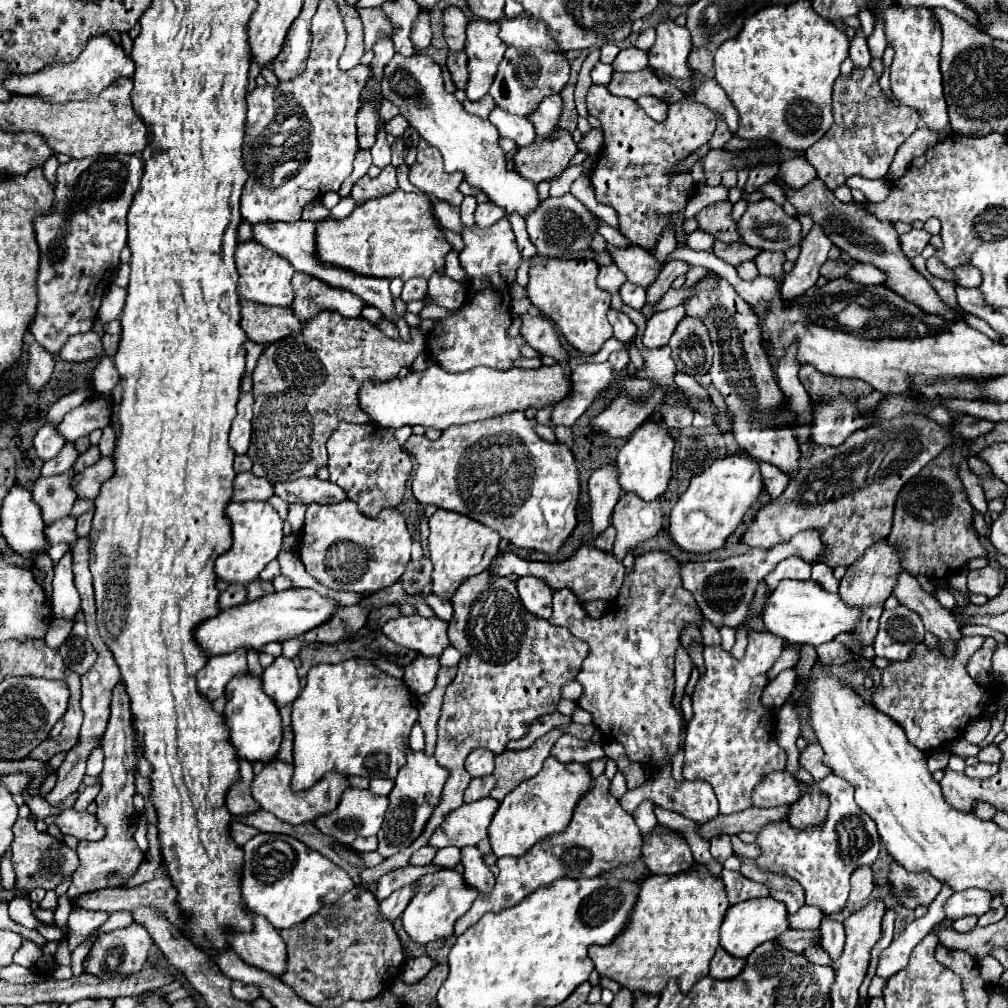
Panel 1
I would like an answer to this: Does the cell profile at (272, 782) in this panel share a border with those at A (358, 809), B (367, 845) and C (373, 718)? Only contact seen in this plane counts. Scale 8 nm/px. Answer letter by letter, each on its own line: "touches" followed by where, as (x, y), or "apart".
A: touches (335, 808)
B: apart
C: touches (315, 782)

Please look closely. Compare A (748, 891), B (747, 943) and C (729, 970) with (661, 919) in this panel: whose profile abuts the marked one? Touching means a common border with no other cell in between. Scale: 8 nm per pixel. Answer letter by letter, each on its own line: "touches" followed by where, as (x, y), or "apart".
A: touches (725, 891)
B: touches (721, 924)
C: touches (711, 960)

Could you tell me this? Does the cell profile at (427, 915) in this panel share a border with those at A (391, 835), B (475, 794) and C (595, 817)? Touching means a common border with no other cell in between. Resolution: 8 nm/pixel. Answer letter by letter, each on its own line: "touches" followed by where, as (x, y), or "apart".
A: apart
B: apart
C: touches (463, 914)

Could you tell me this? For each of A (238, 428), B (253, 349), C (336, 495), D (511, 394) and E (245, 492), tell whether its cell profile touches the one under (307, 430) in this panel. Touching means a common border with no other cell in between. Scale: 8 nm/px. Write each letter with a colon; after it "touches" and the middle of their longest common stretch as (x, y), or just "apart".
A: touches (252, 417)
B: touches (258, 359)
C: touches (294, 479)
D: touches (359, 392)
E: touches (262, 477)

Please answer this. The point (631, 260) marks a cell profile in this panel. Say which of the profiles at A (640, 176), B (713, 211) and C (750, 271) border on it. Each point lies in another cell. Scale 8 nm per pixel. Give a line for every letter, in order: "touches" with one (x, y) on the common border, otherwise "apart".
A: touches (642, 247)
B: apart
C: apart

